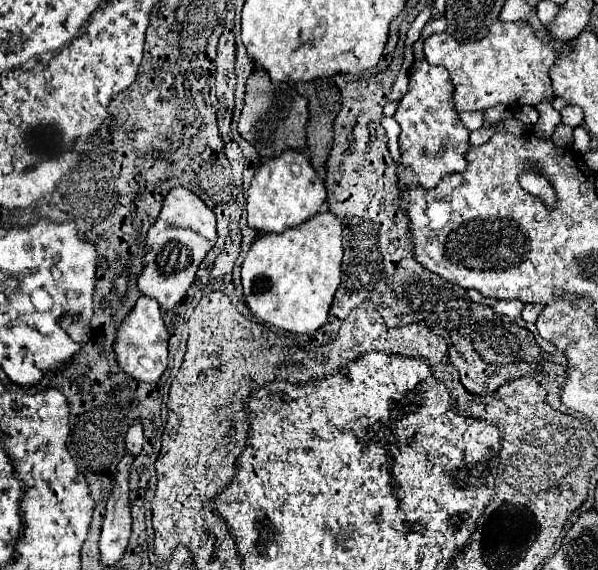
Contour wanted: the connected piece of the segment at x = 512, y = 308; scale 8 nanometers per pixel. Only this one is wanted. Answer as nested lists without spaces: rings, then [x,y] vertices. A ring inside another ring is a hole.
[[[498,300],[492,308],[496,313],[516,319],[521,317],[524,304],[518,300]]]

